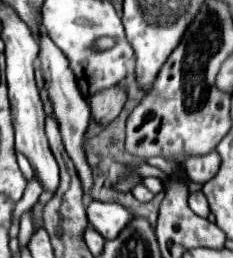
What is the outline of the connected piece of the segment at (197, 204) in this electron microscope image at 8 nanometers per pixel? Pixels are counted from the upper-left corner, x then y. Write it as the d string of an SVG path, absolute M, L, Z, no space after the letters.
M196 191L196 193L190 193L190 199L188 199L188 205L190 209L200 215L200 217L208 217L210 215L210 209L208 209L208 201L204 197L202 191Z

